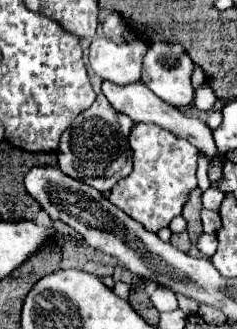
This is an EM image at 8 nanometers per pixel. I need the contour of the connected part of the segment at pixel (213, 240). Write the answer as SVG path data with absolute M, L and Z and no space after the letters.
M203 233L199 238L196 247L200 252L211 258L218 247L216 235Z

